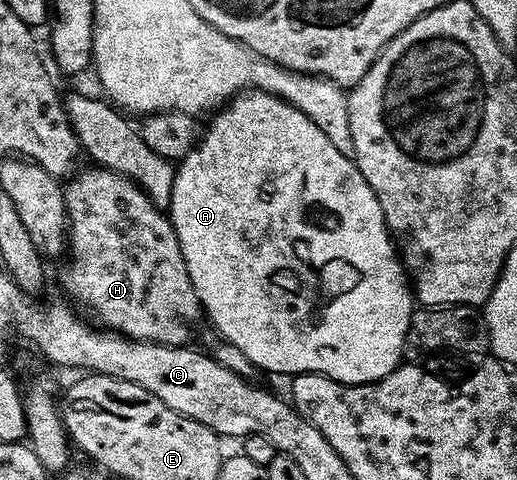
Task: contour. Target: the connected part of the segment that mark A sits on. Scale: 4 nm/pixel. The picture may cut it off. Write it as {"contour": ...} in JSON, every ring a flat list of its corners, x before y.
{"contour":[[247,88,234,95,229,102,225,103,213,115,214,118,201,131,200,137,192,150,189,150,184,157,177,163,174,171,174,183,172,184,172,196,168,213,170,215,170,223,174,226,176,238,180,240,180,252,184,256,184,264,188,268,188,276,192,280,192,288,196,288,196,296,202,304,205,317,210,318,210,322,223,334,225,341,231,346,240,348,240,352,244,352,244,356,259,371,267,370,270,374,286,374,285,376,293,376,296,374,323,374,337,382,343,382,349,386,359,386,361,382,379,382,384,376,388,376,388,372,392,372,403,361,404,351,406,348,406,333,408,332,408,324,411,316,414,315,416,309,415,299,412,297,412,286,408,281,408,275,400,261,399,255,396,253,396,247,391,239,389,230,386,229,386,221,382,215,380,204,376,200,376,196,372,192,372,188,368,184,368,180,364,180,364,176,359,172,358,165,354,163,353,157,336,149,336,144,332,144,332,140,328,140,328,136,324,136,324,132,320,132,320,128,316,128,316,124,308,116,304,116,304,112,300,108,294,106,290,102,278,98,275,94,269,94,267,90,255,90]]}

